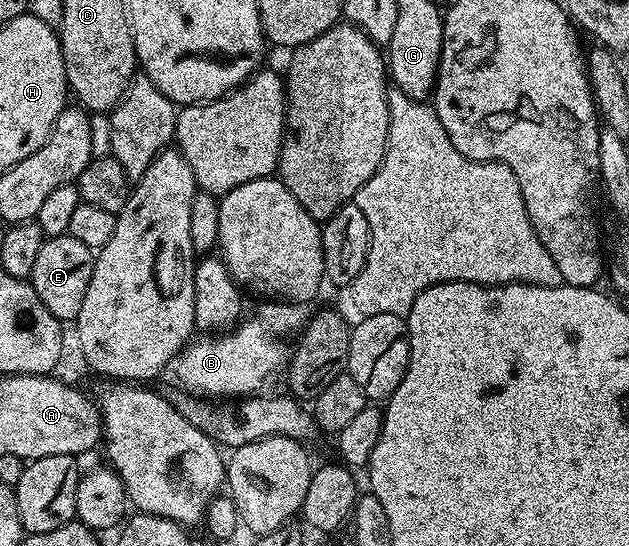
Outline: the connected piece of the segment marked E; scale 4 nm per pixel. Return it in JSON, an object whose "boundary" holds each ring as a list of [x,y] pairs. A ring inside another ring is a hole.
{"boundary":[[[68,233],[46,238],[39,253],[35,256],[35,265],[31,282],[39,301],[56,319],[76,320],[79,309],[83,309],[83,297],[87,297],[87,285],[91,285],[93,272],[94,248],[75,241]]]}

